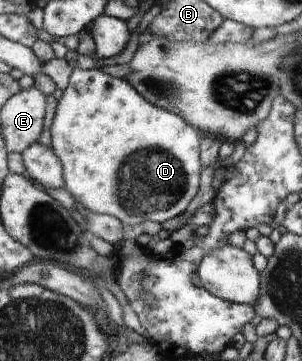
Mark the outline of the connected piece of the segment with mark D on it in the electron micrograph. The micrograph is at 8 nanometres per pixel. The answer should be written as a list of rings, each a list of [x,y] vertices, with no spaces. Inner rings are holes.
[[[75,66],[70,87],[64,92],[57,106],[52,126],[52,140],[55,152],[58,154],[58,157],[62,158],[65,165],[66,189],[70,190],[86,208],[99,214],[116,216],[126,225],[140,225],[146,220],[162,224],[170,221],[170,219],[174,219],[176,215],[184,213],[184,209],[188,207],[188,203],[194,199],[194,195],[198,191],[198,173],[202,169],[200,151],[198,151],[198,143],[200,143],[198,132],[194,129],[194,126],[191,126],[189,122],[181,118],[178,114],[150,103],[129,80],[114,77],[114,75],[105,73],[100,68],[86,70]]]

